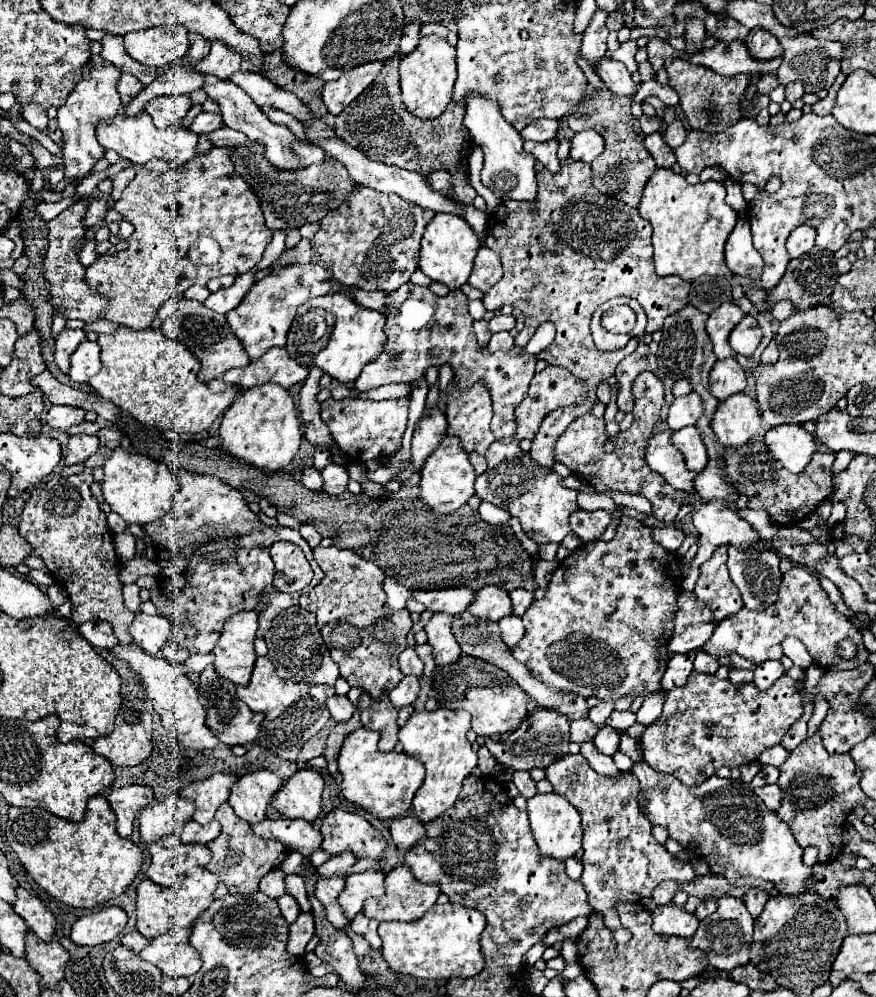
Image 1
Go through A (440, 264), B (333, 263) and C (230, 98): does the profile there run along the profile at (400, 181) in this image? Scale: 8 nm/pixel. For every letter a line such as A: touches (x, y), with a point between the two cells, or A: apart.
A: touches (449, 212)
B: touches (399, 196)
C: touches (319, 146)

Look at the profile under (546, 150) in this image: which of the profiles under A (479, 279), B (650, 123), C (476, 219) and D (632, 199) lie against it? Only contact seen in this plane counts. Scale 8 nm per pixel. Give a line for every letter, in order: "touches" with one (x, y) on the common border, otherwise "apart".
A: apart
B: apart
C: apart
D: apart

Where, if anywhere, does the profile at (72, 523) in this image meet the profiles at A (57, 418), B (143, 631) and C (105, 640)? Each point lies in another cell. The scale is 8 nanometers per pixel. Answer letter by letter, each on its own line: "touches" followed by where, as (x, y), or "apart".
A: apart
B: touches (129, 627)
C: touches (104, 621)

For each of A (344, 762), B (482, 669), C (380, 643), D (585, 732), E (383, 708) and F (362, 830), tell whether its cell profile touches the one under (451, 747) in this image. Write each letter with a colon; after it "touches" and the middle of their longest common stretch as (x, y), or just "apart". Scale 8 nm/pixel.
A: touches (424, 774)
B: touches (460, 709)
C: apart
D: apart
E: touches (398, 738)
F: apart

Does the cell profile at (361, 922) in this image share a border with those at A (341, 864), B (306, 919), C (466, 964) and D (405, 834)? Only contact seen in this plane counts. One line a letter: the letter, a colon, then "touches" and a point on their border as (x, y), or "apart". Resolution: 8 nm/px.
A: apart
B: apart
C: touches (379, 936)
D: apart

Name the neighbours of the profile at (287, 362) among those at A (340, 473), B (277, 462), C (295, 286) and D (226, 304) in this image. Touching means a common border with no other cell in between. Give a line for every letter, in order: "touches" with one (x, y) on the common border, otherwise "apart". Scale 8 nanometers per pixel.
A: apart
B: touches (264, 384)
C: touches (267, 350)
D: apart

